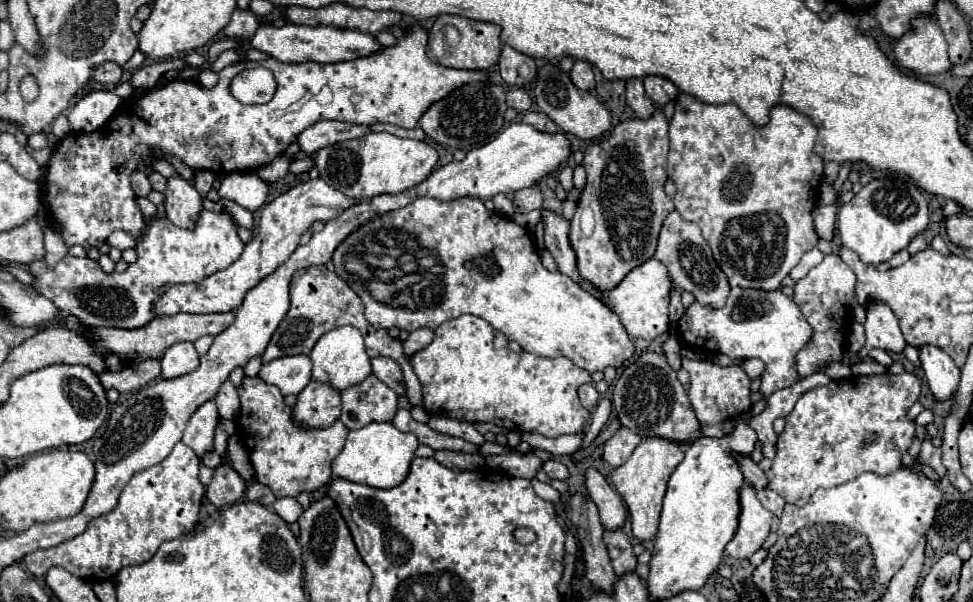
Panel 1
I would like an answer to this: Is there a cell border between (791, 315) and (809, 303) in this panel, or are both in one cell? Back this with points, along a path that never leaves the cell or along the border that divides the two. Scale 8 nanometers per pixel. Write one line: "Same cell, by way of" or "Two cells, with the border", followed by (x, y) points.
Two cells, with the border (792, 297), (814, 330), (811, 341), (797, 354), (797, 370), (800, 379)

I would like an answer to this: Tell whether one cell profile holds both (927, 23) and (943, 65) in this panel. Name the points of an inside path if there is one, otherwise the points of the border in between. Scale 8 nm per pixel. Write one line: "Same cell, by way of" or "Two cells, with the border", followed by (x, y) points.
Same cell, by way of (938, 41)

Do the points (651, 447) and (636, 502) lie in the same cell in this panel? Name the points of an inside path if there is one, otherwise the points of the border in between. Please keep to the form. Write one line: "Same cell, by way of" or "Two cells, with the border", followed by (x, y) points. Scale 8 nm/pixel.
Same cell, by way of (658, 462)

